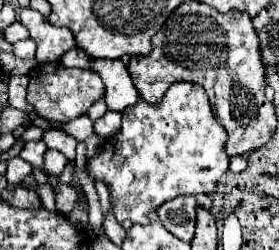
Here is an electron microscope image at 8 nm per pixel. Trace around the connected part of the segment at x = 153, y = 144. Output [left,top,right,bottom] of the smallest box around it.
[86,82,228,224]

